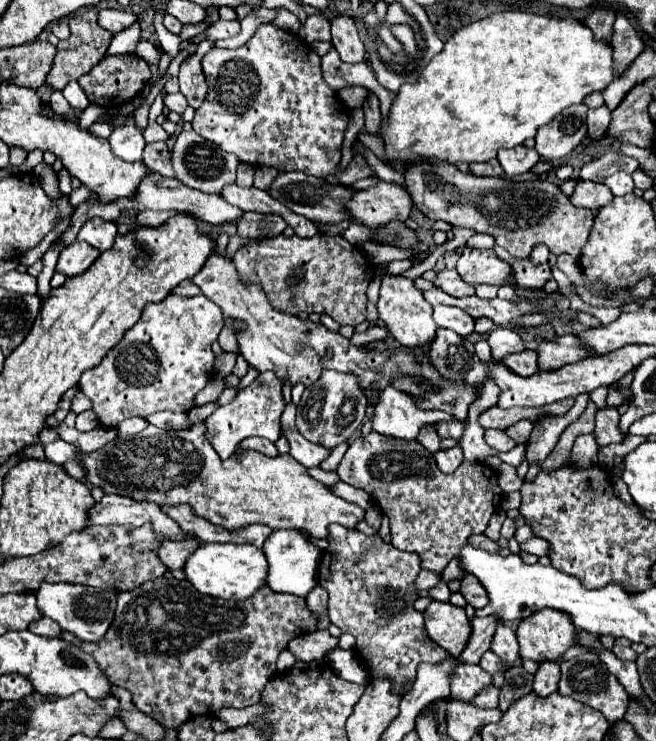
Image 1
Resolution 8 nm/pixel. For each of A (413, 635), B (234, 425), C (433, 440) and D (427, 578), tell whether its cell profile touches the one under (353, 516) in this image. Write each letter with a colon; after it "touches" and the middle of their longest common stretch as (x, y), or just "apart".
A: touches (339, 524)
B: touches (213, 447)
C: apart
D: apart

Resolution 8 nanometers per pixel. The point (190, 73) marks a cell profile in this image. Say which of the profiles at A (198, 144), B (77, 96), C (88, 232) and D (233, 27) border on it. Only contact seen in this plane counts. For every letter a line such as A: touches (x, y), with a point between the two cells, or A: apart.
A: apart
B: apart
C: apart
D: touches (205, 38)

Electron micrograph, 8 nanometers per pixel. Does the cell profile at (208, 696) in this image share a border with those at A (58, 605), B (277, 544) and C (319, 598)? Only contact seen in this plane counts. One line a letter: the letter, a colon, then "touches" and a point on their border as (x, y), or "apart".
A: touches (105, 633)
B: touches (284, 592)
C: touches (309, 609)

